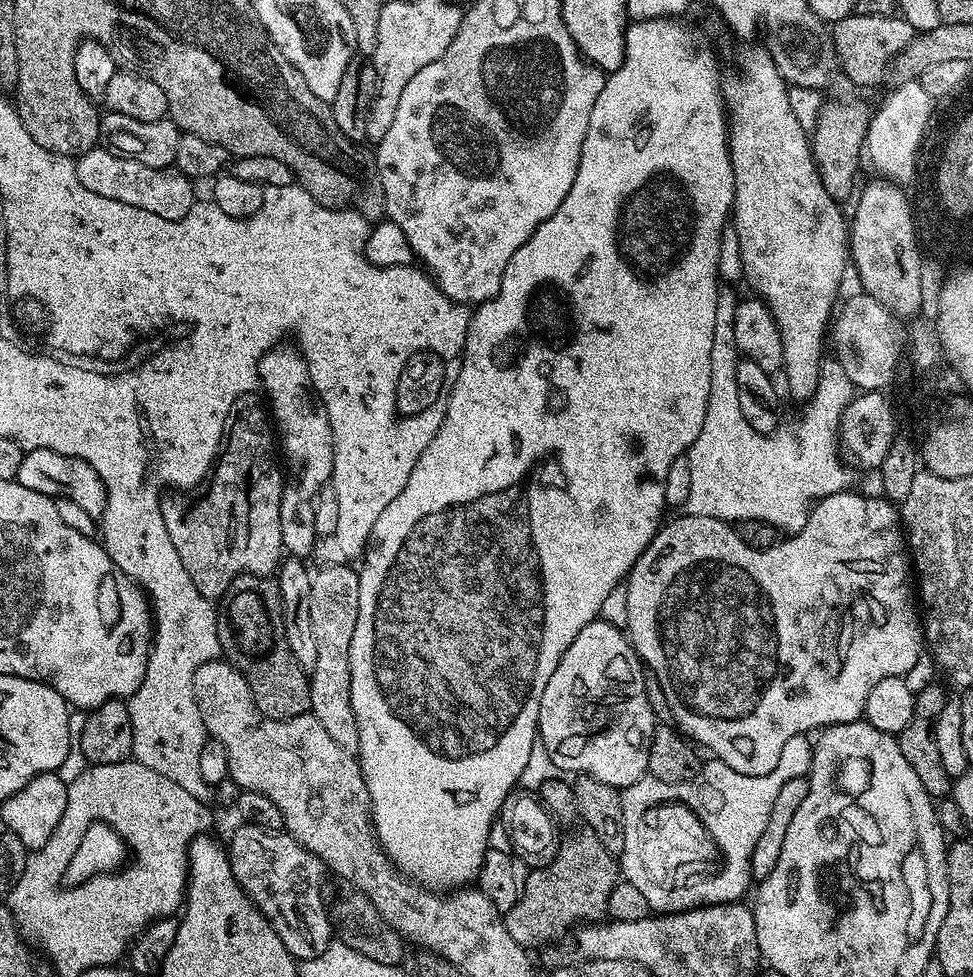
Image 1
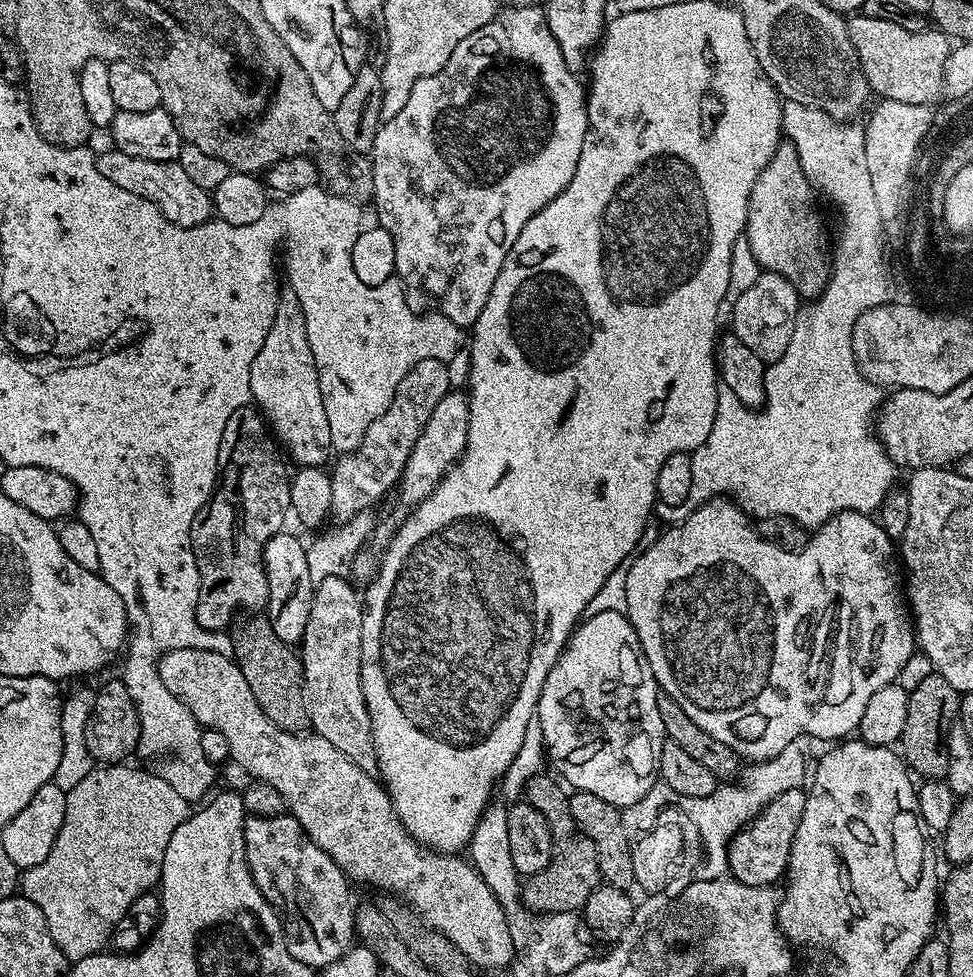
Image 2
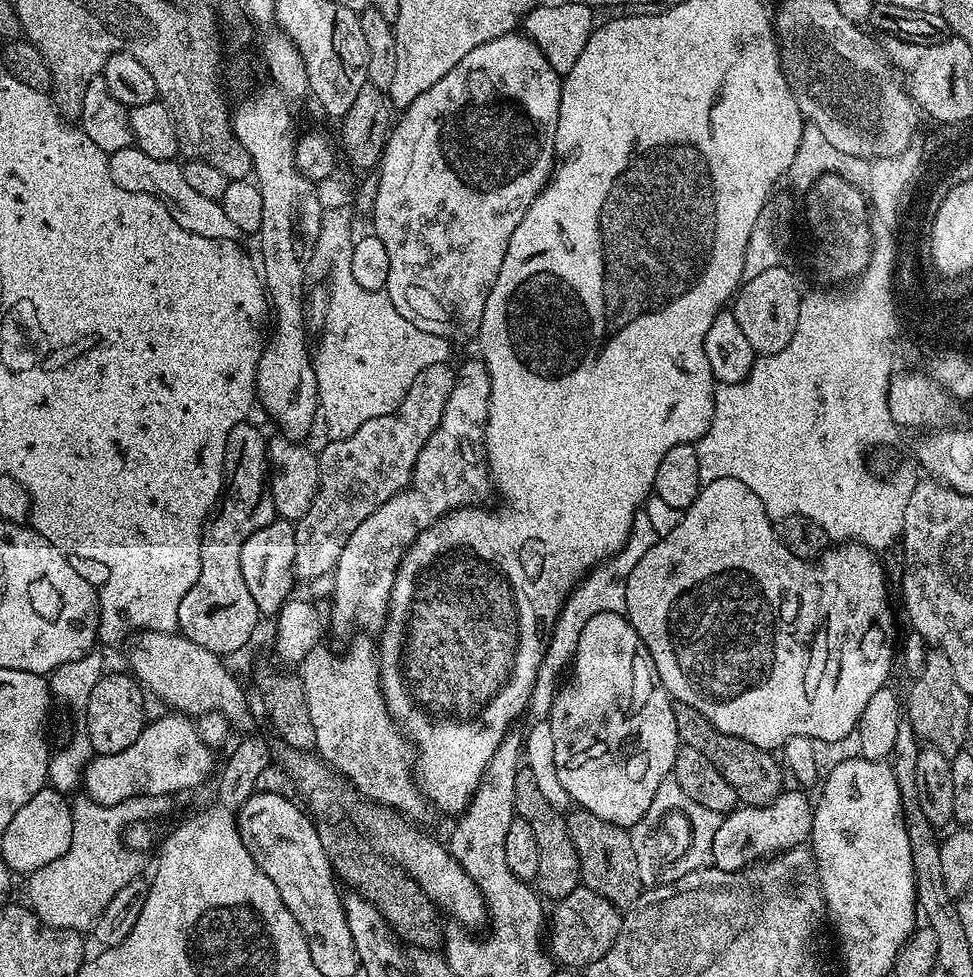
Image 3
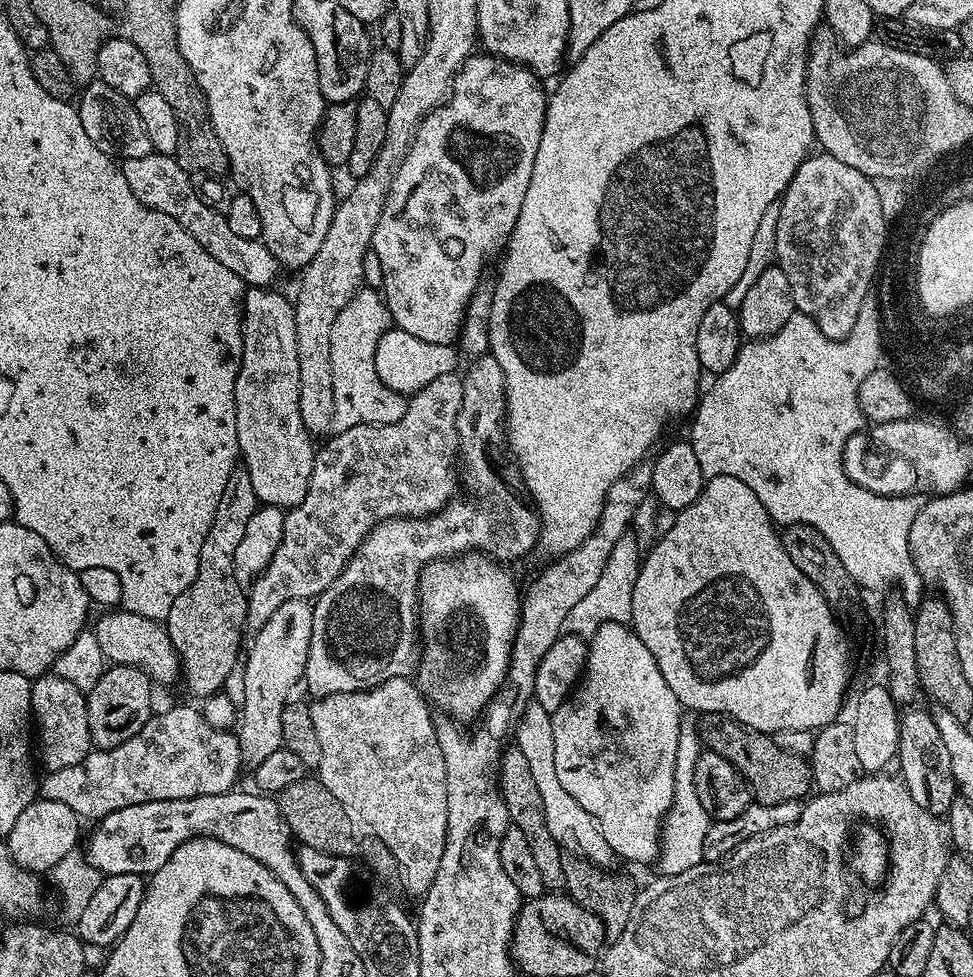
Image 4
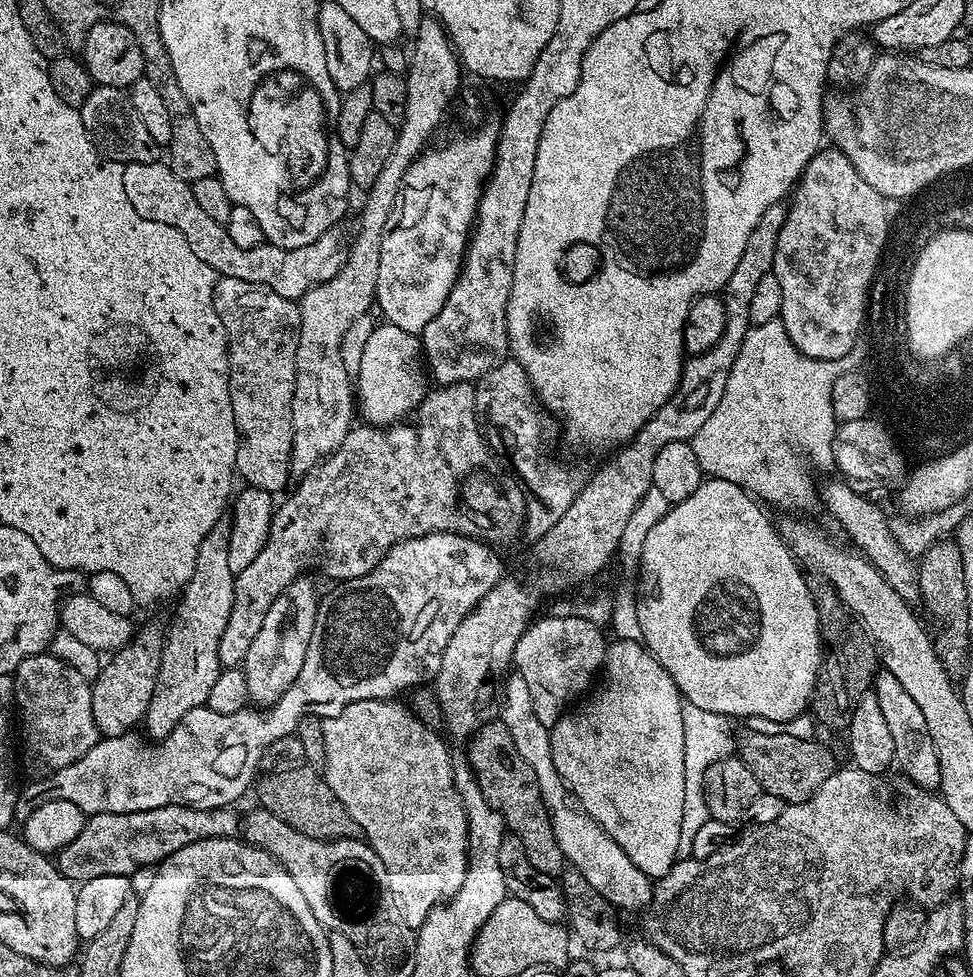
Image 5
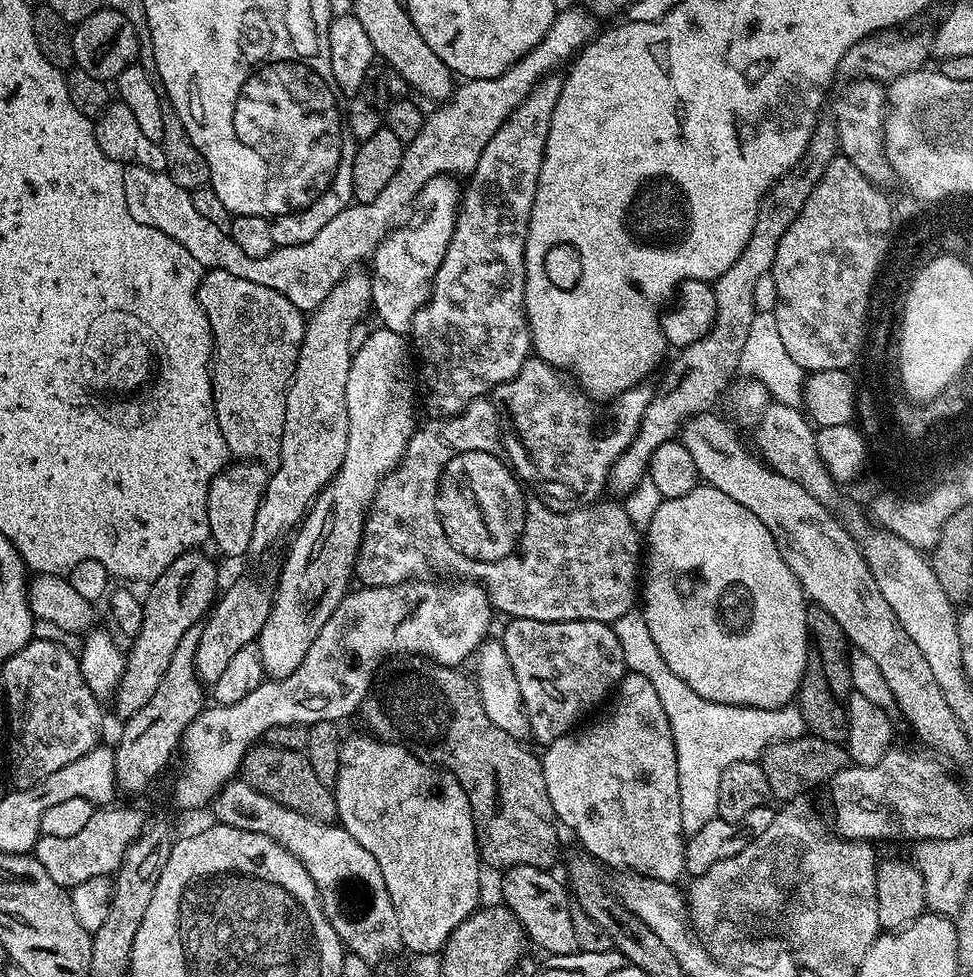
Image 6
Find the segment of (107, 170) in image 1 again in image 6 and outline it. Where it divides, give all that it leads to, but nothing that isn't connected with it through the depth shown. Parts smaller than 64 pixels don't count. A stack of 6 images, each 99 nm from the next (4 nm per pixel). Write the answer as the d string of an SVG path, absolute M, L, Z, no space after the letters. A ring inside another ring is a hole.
M582 9L557 11L546 38L542 38L542 42L538 42L538 46L534 46L534 50L526 53L517 64L498 74L498 78L464 80L461 88L459 85L449 99L433 107L436 109L432 113L427 113L418 138L404 145L398 174L390 178L386 190L382 190L374 202L349 204L304 244L277 246L262 258L250 258L250 254L244 253L229 233L218 230L218 226L210 226L210 222L206 222L206 218L194 210L191 191L178 186L178 182L168 177L167 171L155 172L138 165L125 167L126 206L134 222L150 226L163 236L169 236L174 242L186 246L186 250L198 258L201 269L226 270L226 274L246 278L246 282L270 286L270 290L278 290L278 294L290 298L300 312L310 314L344 276L363 265L360 263L364 259L365 263L375 256L376 247L392 229L413 215L416 196L422 186L430 182L430 178L464 178L471 174L478 166L478 158L482 158L482 150L486 150L486 142L498 134L498 126L510 118L514 109L528 97L533 86L539 84L543 77L560 70L556 68L563 69L597 35L595 18L587 16Z

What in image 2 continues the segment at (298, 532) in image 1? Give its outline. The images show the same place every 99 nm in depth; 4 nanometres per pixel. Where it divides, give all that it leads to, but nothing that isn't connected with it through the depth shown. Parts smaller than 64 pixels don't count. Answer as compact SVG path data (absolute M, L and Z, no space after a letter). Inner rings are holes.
M295 287L279 289L270 334L266 334L266 342L262 342L262 350L258 350L258 358L254 358L254 366L250 366L250 390L255 407L262 413L273 437L282 445L283 451L287 453L290 460L292 455L293 465L296 463L300 468L318 468L329 463L328 452L333 451L330 442L330 422L326 418L326 406L322 402L316 359L308 341L308 319L298 302Z

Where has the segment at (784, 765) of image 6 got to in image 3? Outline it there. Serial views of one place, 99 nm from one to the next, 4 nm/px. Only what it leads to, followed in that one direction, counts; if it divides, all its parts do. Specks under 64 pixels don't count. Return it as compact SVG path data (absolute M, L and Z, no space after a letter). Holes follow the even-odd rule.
M685 704L673 705L675 712L675 729L678 730L679 740L682 746L691 746L699 751L718 770L722 778L734 787L737 801L745 807L757 808L768 805L783 791L782 768L779 761L774 760L775 756L769 749L754 746L745 739L736 738L730 734L724 734L713 726L708 719L694 707Z

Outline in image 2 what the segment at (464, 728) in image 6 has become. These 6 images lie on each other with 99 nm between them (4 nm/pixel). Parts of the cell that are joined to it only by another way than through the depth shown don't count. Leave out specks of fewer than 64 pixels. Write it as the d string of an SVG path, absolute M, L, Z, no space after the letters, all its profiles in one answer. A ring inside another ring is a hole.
M548 775L530 778L524 788L523 799L534 806L534 810L538 810L552 828L552 857L546 870L527 877L522 888L522 899L531 912L576 912L583 909L590 894L602 883L598 854L594 850L594 842L586 838L570 814L569 793L555 775Z

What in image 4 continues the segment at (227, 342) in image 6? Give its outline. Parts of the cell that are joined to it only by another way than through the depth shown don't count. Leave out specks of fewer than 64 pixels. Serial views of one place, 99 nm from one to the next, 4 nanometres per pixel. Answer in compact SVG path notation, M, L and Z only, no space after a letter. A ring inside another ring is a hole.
M249 287L244 293L242 301L242 319L240 325L244 333L242 334L242 362L238 370L238 378L234 386L234 402L236 403L236 437L238 438L238 452L242 457L242 466L248 472L250 486L254 490L257 501L261 505L269 504L281 510L287 510L298 506L302 498L306 498L306 490L310 486L310 474L314 470L314 458L316 457L316 448L312 440L313 433L302 422L302 410L300 409L300 375L298 374L298 342L296 341L296 323L294 314L296 313L293 301L288 300L280 292L272 292L271 287L254 288Z

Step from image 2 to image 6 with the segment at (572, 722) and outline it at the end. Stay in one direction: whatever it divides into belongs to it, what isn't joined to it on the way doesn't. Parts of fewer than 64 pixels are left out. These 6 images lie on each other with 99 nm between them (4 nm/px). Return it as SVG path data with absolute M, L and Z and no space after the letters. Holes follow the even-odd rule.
M628 672L618 685L618 695L615 700L616 705L605 716L598 717L593 724L585 723L583 726L577 727L562 738L550 742L543 749L542 763L546 778L546 794L550 794L550 806L554 806L557 821L563 827L565 824L580 839L579 847L589 856L593 856L601 865L609 864L612 868L624 868L620 870L631 870L633 873L649 876L662 882L679 881L679 876L685 875L684 845L686 837L682 830L682 810L678 807L678 758L674 750L670 722L666 718L666 710L662 710L662 698L658 698L658 690L654 690L654 686L650 686L650 682L646 682L646 678L641 672Z

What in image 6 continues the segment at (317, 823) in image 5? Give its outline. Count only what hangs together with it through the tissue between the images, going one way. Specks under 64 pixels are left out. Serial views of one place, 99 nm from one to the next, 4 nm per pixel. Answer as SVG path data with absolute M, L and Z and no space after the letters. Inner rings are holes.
M257 742L244 756L242 778L247 784L254 786L254 790L266 794L266 798L274 798L274 802L290 810L298 810L298 814L306 814L308 820L331 824L337 819L333 789L318 782L314 766L310 766L308 757L303 751L277 748L273 744Z

